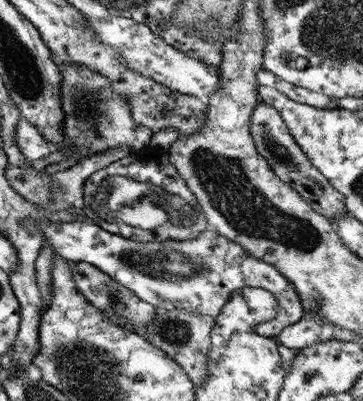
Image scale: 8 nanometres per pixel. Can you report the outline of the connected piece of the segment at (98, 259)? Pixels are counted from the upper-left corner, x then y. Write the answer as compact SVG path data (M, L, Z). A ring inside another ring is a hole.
M30 217L23 220L24 228L33 230L35 226L41 228L44 243L49 244L58 256L75 263L93 264L153 305L162 300L168 308L217 317L232 298L233 291L244 287L263 288L275 296L278 315L257 325L255 331L270 338L278 337L286 327L296 324L306 312L302 309L301 297L293 284L274 265L254 258L241 244L228 240L213 228L201 232L192 240L136 242L108 232L98 225L79 221L56 223Z

